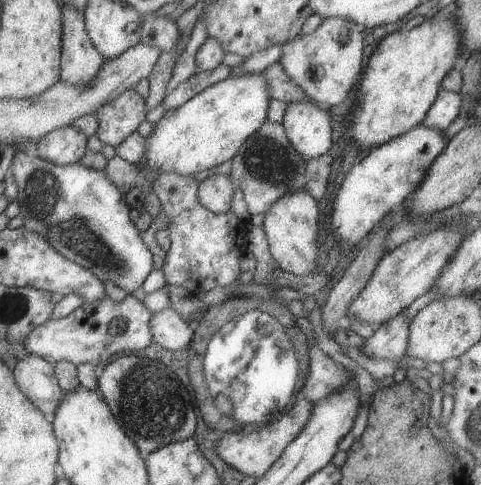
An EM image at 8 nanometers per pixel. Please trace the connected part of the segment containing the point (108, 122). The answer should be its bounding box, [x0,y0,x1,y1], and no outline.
[94,88,145,148]

